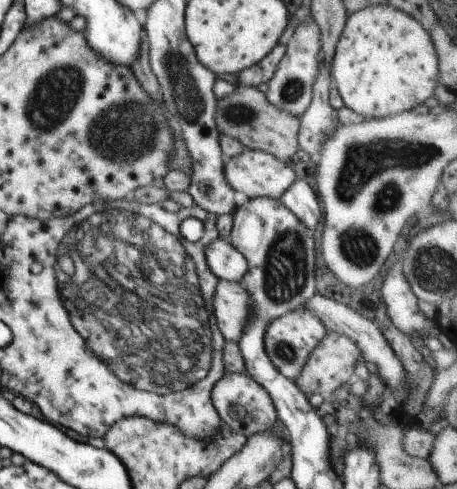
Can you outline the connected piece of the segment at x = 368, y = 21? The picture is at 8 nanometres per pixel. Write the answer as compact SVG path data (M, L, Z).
M374 5L348 15L330 71L345 106L365 118L381 119L412 111L435 94L439 69L433 38L420 21L392 5Z

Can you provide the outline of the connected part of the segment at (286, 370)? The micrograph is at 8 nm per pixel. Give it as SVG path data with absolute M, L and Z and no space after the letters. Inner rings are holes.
M302 307L295 311L287 311L286 314L274 319L267 327L265 332L266 354L274 363L274 366L291 381L296 382L300 376L310 353L316 345L325 337L327 330L319 319L310 310Z

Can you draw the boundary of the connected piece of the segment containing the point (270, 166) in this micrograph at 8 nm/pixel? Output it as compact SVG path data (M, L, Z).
M243 147L240 154L225 158L223 171L226 182L234 190L244 192L249 199L262 196L279 199L297 179L296 173L288 166L288 163L278 160L273 154L263 150L246 147Z

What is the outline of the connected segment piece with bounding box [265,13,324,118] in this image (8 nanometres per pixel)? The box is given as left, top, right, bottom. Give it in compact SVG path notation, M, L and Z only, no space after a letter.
M310 13L296 26L286 46L287 52L278 63L274 76L269 80L269 88L265 95L274 106L300 118L313 99L313 86L324 57L321 30Z

